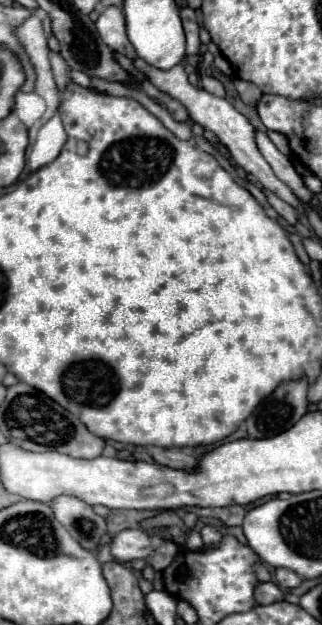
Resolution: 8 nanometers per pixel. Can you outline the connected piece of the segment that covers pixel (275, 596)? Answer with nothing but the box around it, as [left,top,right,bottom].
[256,582,284,604]

